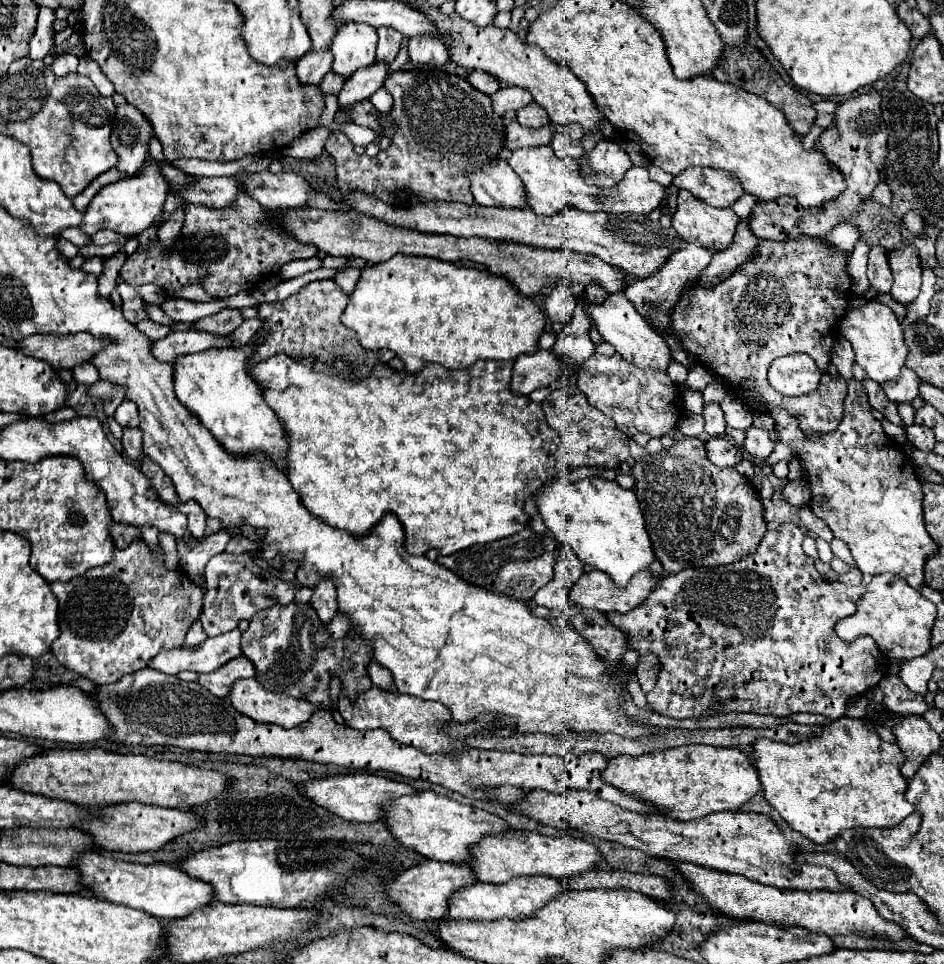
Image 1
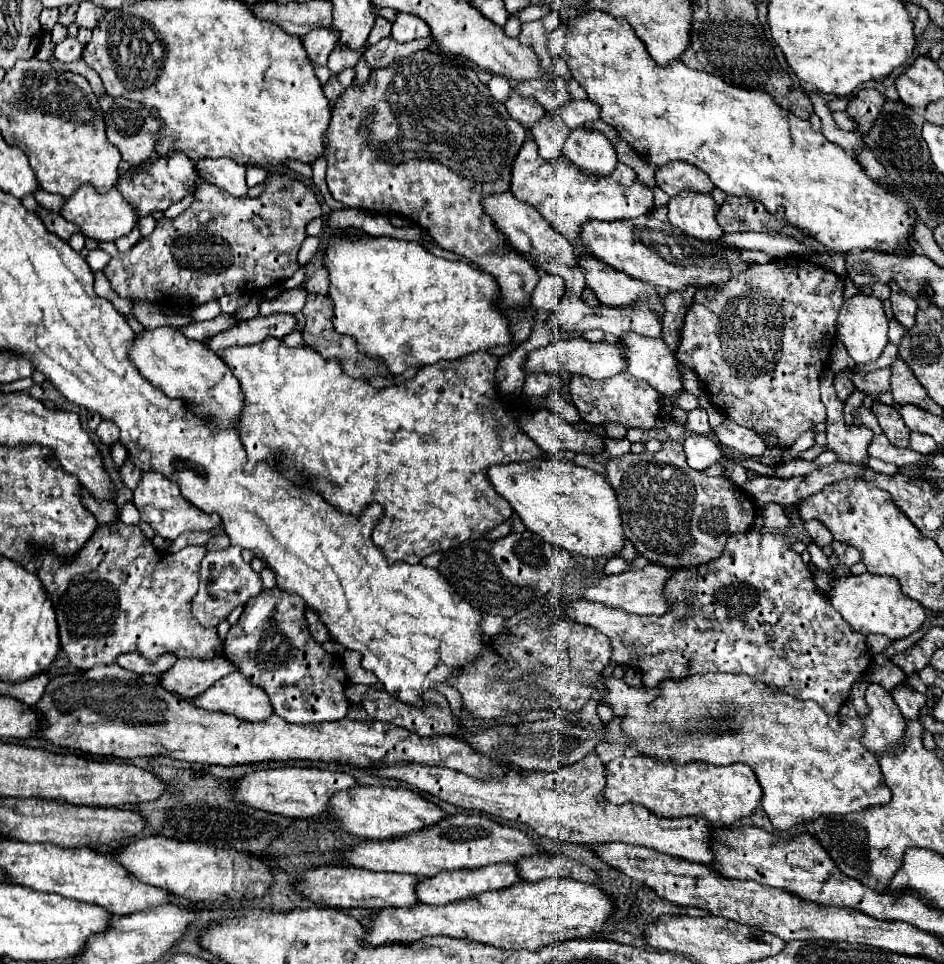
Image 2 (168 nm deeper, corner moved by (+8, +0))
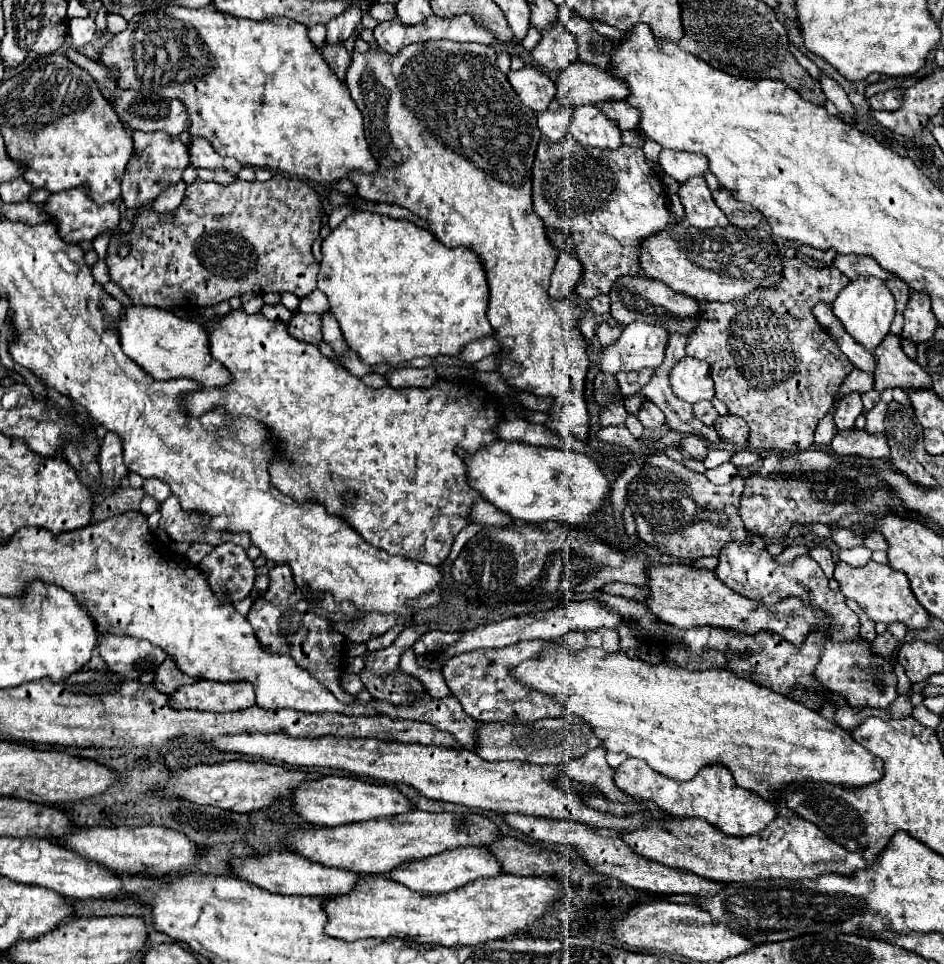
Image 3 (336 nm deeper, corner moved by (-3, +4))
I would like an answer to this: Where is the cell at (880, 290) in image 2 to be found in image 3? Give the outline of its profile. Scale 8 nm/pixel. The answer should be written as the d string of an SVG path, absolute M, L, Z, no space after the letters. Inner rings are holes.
M889 278L885 284L893 292L893 296L895 296L897 312L903 312L905 306L907 306L907 300L909 300L909 288L907 288L907 284L901 282L899 278Z

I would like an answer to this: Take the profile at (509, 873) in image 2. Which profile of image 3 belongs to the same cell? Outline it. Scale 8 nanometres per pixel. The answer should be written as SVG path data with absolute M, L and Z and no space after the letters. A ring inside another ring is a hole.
M459 848L455 852L443 852L439 856L431 856L433 860L415 860L415 864L403 864L403 868L397 868L395 872L389 874L391 880L409 886L415 892L431 892L431 894L439 894L439 892L449 892L455 888L461 888L477 878L491 878L501 874L501 866L495 860L495 856L491 856L487 852L487 848Z

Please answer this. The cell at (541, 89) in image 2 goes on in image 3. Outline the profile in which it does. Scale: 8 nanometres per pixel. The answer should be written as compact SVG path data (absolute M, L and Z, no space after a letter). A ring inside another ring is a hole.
M573 62L567 70L559 72L555 84L557 94L571 108L579 104L627 100L629 96L629 88L621 78L581 62Z

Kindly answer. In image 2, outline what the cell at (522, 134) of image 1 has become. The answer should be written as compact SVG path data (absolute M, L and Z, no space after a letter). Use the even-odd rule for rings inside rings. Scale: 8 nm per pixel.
M588 99L584 101L570 101L552 116L562 116L562 120L569 128L582 126L588 120L598 120L598 106Z

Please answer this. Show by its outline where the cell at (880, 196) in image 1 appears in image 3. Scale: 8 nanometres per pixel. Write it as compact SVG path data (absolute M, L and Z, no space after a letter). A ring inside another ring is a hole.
M789 42L789 50L791 50L791 52L797 56L797 60L799 60L799 62L801 62L801 64L807 68L807 72L809 72L809 74L811 74L811 76L817 80L817 78L819 78L819 68L817 68L817 66L815 66L815 64L813 64L813 62L807 58L807 56L803 56L803 54L801 54L801 52L799 52L799 50L793 46L793 42Z

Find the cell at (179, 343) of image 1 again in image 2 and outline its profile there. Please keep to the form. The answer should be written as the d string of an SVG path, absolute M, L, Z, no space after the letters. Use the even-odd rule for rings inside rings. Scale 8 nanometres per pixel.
M272 314L266 318L256 316L232 326L230 330L206 338L204 344L210 350L220 352L230 346L250 346L250 344L264 342L266 338L282 338L290 334L294 326L296 326L296 318L292 314Z

